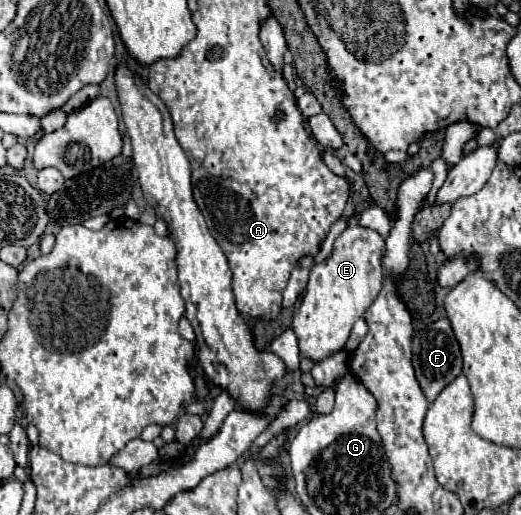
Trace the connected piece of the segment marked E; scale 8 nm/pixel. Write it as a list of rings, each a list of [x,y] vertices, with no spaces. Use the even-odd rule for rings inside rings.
[[[351,224],[337,236],[337,240],[333,244],[333,254],[327,260],[323,260],[321,264],[313,266],[313,270],[309,274],[307,290],[303,294],[303,302],[293,316],[293,332],[299,340],[301,356],[311,358],[313,362],[321,362],[321,360],[337,354],[339,350],[343,350],[355,320],[365,314],[365,310],[373,304],[373,300],[381,292],[381,286],[383,286],[381,260],[383,260],[383,256],[385,256],[385,238],[371,228],[359,228],[359,224]]]

